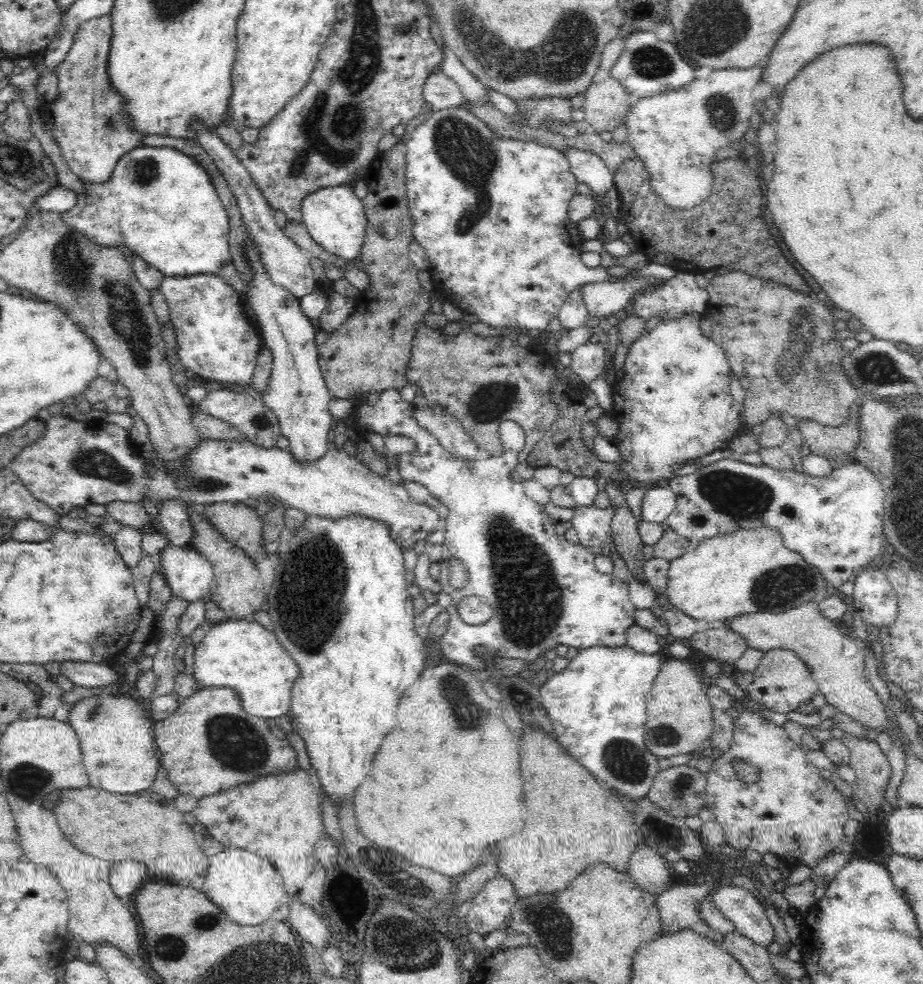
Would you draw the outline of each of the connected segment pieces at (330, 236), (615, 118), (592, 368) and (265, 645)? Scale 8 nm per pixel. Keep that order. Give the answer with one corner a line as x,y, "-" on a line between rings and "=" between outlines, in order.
334,185
318,188
300,202
301,223
324,250
344,260
358,258
364,242
366,215
362,201
348,186
=
616,79
592,82
587,88
583,111
590,130
601,135
622,125
632,98
=
588,341
570,352
572,358
570,368
586,385
602,374
604,350
605,347
600,343
593,344
=
230,619
214,624
195,647
193,677
202,686
230,688
239,694
249,715
268,720
289,714
291,690
300,674
298,664
282,648
278,638
258,622

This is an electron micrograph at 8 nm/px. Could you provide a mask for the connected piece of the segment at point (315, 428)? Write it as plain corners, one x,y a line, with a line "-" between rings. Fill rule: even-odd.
250,240
247,249
246,256
253,276
250,285
245,287
245,293
256,313
261,338
274,357
272,378
262,402
276,414
281,434
288,440
293,459
310,465
328,454
332,445
331,428
335,423
329,412
332,398
318,364
314,328
311,319
300,310
298,298
272,283

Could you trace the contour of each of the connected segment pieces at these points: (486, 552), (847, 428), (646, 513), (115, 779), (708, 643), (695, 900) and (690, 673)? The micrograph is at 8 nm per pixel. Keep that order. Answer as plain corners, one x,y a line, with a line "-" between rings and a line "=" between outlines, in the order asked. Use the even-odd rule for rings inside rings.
386,390
380,393
378,403
369,408
364,399
354,413
358,415
357,432
360,437
366,437
369,432
378,432
384,437
389,434
400,434
411,446
411,453
403,453
399,457
399,474
406,482
422,484
431,496
439,498
450,510
444,522
445,539
441,544
441,572
437,582
441,590
450,594
451,605
447,608
450,613
448,630
444,631
438,640
442,655
466,670
488,670
486,661
477,661
472,648
481,644
490,649
495,657
504,659
516,658
526,664
533,664
539,657
544,656
562,644
568,648
586,650
591,646
604,645
618,647
626,645
626,630
634,625
634,612
637,608
629,599
628,585
612,576
602,574
594,565
595,556
583,549
581,544
574,545
564,539
564,535
556,532
556,523
543,510
543,506
532,501
524,493
524,485
513,482
509,477
510,470
518,465
520,450
524,450
524,440
518,438
518,448
506,450
504,456
488,458
485,461
470,461
452,457
433,434
414,421
415,408
402,400
400,390
-
457,558
468,570
468,584
464,588
452,588
449,581
448,562
-
465,596
478,596
493,608
493,615
485,623
470,625
464,623
458,614
458,603
=
852,406
850,420
839,427
830,427
815,421
797,423
810,453
831,462
832,470
847,467
855,462
855,452
859,444
861,408
=
666,483
646,487
642,498
641,520
662,524
674,511
676,495
=
114,693
90,694
70,705
66,722
72,726
78,737
90,786
100,786
106,792
116,794
134,794
151,788
160,760
153,733
154,721
148,716
145,702
=
725,625
694,633
689,638
689,644
691,648
710,656
714,662
728,663
740,660
749,647
745,638
=
674,886
657,898
657,909
664,935
692,930
722,946
724,935
712,930
699,915
699,905
708,898
704,886
=
672,659
661,664
647,699
645,745
656,758
694,752
711,738
713,707
706,696
701,675
686,660

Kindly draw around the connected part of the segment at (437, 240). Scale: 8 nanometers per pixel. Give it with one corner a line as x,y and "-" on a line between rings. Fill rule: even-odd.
461,107
431,111
424,121
411,133
407,146
405,176
409,211
413,222
413,237
426,251
429,260
429,273
433,281
433,290
444,300
464,312
472,312
480,322
494,328
509,328
528,333
531,330
546,331
552,318
558,316
560,307
567,296
580,284
592,284
600,280
611,280
604,267
588,268
580,260
583,238
575,222
568,219
568,204
576,193
576,180
568,168
567,156
562,151
542,146
536,142
524,142
496,138
490,129
468,109

